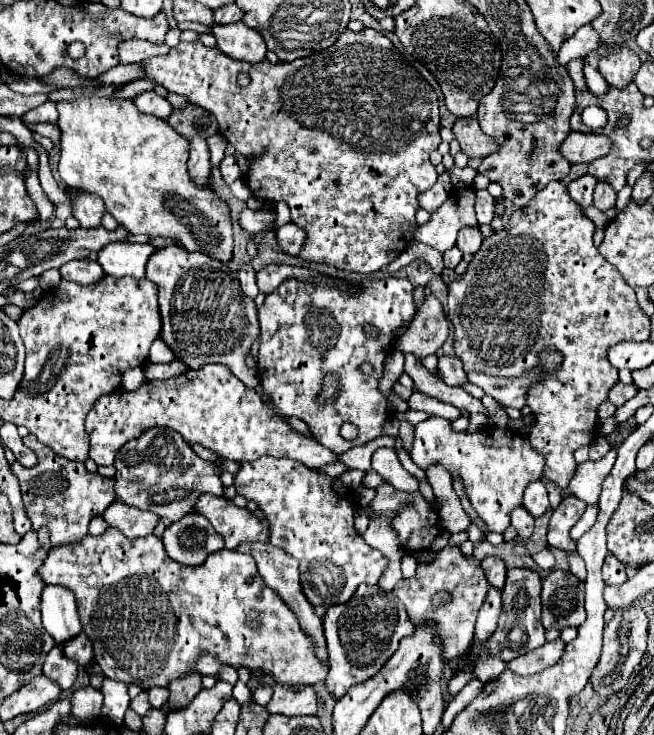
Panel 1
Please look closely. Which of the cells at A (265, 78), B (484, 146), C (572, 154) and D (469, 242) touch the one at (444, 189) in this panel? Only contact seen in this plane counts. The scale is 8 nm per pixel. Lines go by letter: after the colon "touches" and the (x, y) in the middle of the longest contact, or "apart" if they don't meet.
A: touches (425, 190)
B: apart
C: apart
D: apart

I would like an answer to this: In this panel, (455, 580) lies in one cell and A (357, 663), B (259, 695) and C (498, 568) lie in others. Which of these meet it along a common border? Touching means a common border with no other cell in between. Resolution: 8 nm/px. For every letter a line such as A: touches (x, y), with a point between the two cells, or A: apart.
A: touches (403, 607)
B: apart
C: touches (484, 574)

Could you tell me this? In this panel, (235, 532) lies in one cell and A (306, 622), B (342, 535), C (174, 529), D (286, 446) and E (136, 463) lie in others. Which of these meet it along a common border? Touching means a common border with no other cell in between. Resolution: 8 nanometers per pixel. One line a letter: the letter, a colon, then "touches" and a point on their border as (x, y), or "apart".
A: touches (252, 541)
B: touches (268, 530)
C: touches (212, 526)
D: apart
E: touches (207, 493)

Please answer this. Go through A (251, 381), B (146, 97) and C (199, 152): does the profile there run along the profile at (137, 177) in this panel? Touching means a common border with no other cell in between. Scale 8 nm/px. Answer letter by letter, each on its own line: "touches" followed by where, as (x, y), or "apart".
A: touches (202, 253)
B: touches (146, 113)
C: touches (188, 169)

